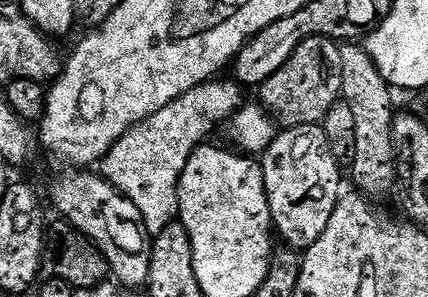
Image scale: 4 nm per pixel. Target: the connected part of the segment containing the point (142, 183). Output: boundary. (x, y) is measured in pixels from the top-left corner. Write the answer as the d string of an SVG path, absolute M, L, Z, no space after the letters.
M210 79L203 85L196 85L191 91L187 91L179 99L167 103L163 111L151 115L143 123L139 123L131 131L127 131L111 147L111 151L105 156L103 162L103 176L123 196L139 209L145 230L150 235L156 235L164 231L168 225L174 224L178 216L177 208L177 184L187 165L192 153L198 145L206 144L209 132L213 129L216 121L228 122L234 113L239 112L246 104L246 90L238 85L236 80L221 81L222 79Z

